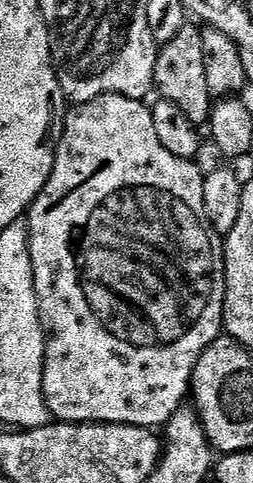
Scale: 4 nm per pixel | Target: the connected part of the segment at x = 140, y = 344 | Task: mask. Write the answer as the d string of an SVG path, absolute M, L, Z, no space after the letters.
M99 96L85 104L75 105L75 107L65 115L64 132L60 135L60 145L56 147L56 161L52 167L52 173L46 182L46 186L40 191L38 198L26 213L28 249L32 255L32 265L34 266L36 297L40 303L40 319L46 329L47 336L44 346L44 401L46 402L49 413L51 413L57 421L66 424L133 424L139 428L156 430L167 424L171 416L185 403L192 383L192 371L198 362L198 358L206 350L206 346L210 346L222 334L222 329L224 327L224 295L226 294L224 240L212 229L210 222L206 218L206 210L204 209L204 203L202 202L204 178L205 176L200 172L198 166L193 161L183 160L174 154L170 154L170 150L166 150L166 146L162 146L162 142L158 142L158 134L154 134L152 109L144 100L131 100L125 96Z

